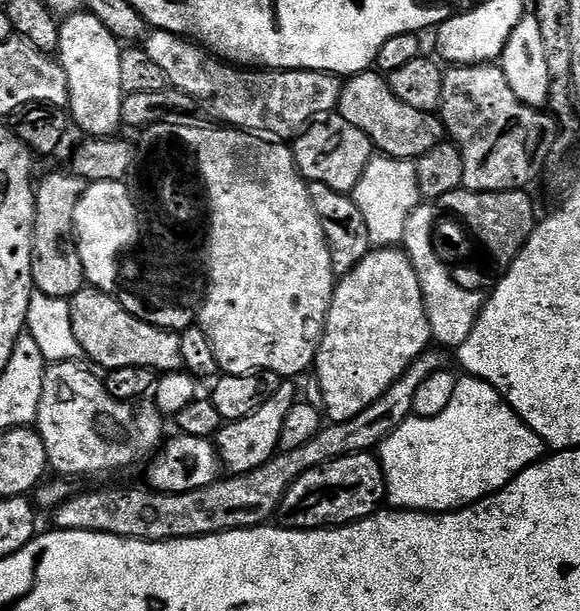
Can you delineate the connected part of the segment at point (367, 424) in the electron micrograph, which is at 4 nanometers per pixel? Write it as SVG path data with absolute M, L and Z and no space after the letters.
M438 348L426 349L419 358L412 360L412 364L408 364L408 368L394 381L392 388L388 388L388 392L384 392L384 396L380 396L380 400L368 404L368 408L364 408L364 412L352 416L352 420L323 425L322 431L316 436L312 436L312 440L308 440L308 444L303 444L301 448L281 451L264 464L260 464L260 468L249 470L246 474L223 477L221 480L213 482L208 488L200 488L183 494L159 494L150 488L145 488L146 490L90 490L87 494L75 493L60 505L53 507L53 525L60 530L111 534L121 538L135 538L141 542L171 542L177 538L203 538L209 534L223 534L225 530L251 530L254 526L267 525L277 515L278 506L282 503L282 498L288 492L288 488L296 480L300 480L300 476L304 476L304 472L349 454L377 451L382 442L388 440L388 436L392 436L392 432L396 432L396 428L400 428L400 424L404 424L406 419L411 417L412 400L416 396L420 384L424 384L424 380L428 380L428 376L447 369L448 363L441 353L445 354Z

